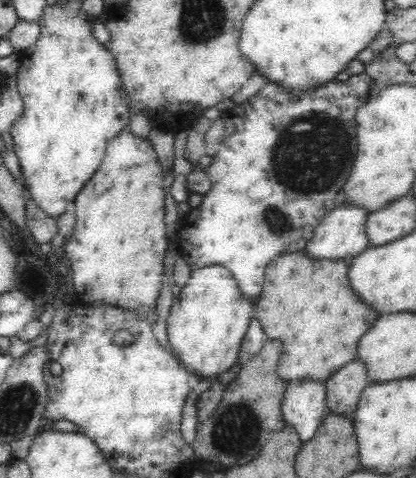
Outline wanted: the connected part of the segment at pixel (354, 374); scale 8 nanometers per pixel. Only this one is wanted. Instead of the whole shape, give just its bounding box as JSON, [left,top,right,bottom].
[324,360,369,420]

